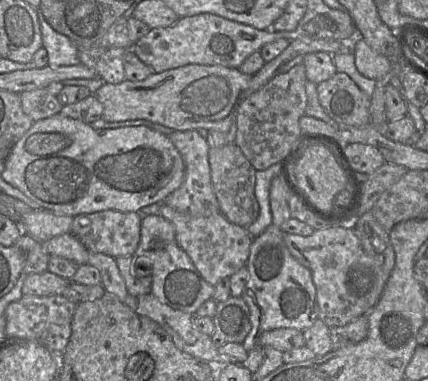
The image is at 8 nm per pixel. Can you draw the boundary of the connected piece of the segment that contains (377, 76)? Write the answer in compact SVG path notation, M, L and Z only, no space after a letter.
M362 38L353 40L354 62L357 70L373 80L384 80L392 73L392 63L374 51Z

